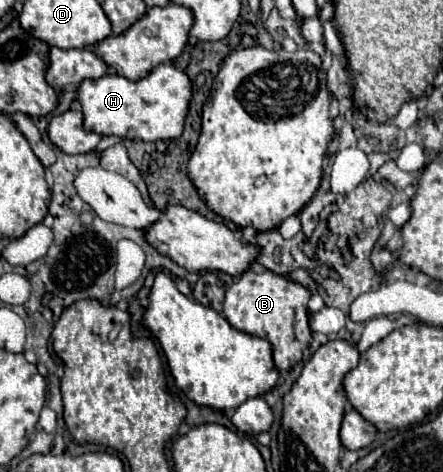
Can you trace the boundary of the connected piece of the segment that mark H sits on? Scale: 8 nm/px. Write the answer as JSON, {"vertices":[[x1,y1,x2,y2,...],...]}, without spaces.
{"vertices":[[172,63,158,65,148,77,128,81,120,75,104,75,96,81,82,81,78,87,78,101,84,111,84,129,100,135,118,135,124,139,166,141,178,139,190,109,192,81]]}

